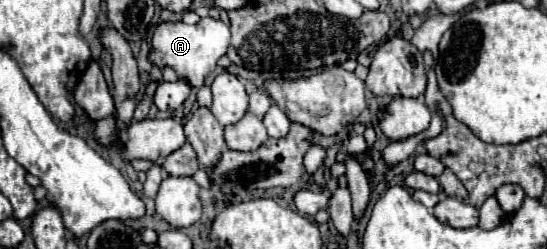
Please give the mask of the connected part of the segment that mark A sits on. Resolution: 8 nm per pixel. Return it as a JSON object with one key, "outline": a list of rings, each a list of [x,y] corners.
{"outline":[[[205,17],[197,25],[187,25],[183,21],[159,23],[151,39],[149,61],[159,69],[171,67],[189,87],[201,87],[205,85],[205,79],[211,75],[211,71],[215,71],[217,59],[227,53],[227,47],[229,47],[229,27],[221,19]]]}

